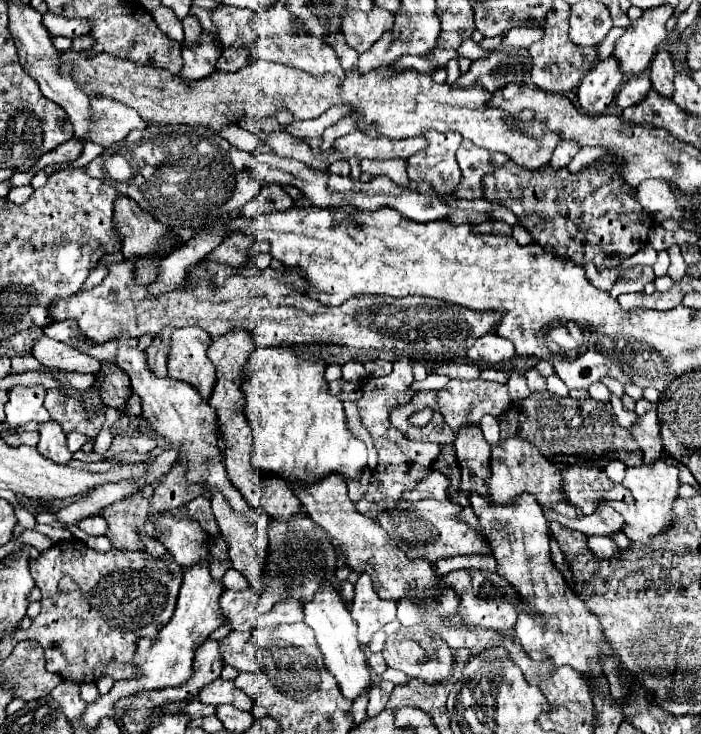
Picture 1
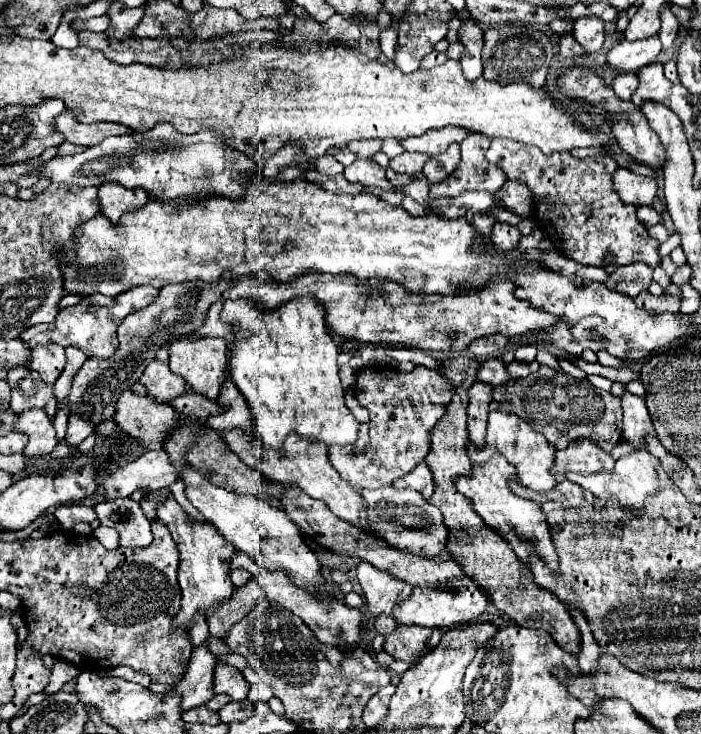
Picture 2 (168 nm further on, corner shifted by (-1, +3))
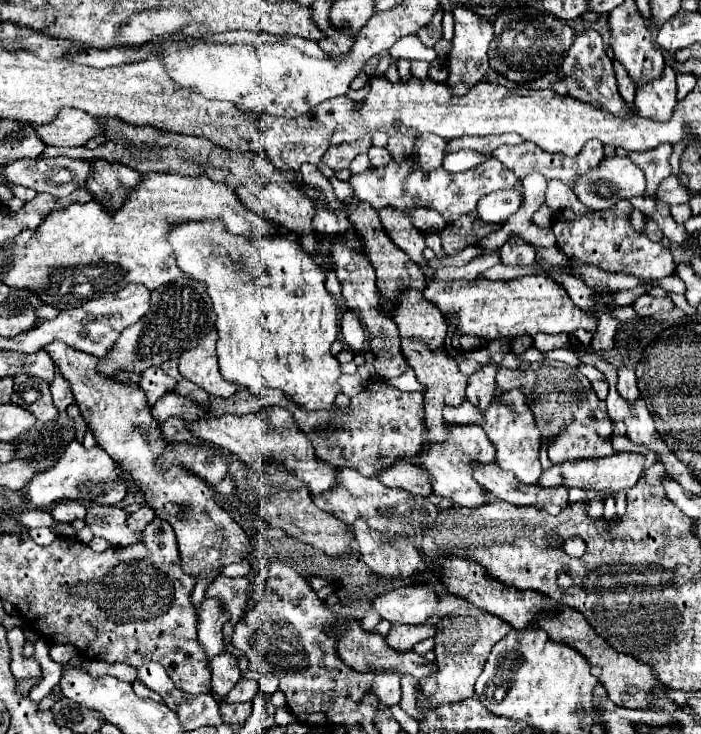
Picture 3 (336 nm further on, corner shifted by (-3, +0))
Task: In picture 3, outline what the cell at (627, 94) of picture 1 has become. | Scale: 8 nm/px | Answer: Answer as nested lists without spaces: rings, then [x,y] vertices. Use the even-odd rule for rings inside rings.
[[[614,60],[614,70],[616,70],[616,78],[618,78],[620,96],[622,96],[628,104],[632,104],[632,102],[634,102],[634,90],[636,90],[634,80],[626,74],[626,68],[624,68],[618,60]]]

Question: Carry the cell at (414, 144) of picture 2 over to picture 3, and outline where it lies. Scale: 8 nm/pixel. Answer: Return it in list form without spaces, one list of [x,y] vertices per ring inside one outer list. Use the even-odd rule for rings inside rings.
[[[460,136],[456,140],[450,140],[446,146],[446,154],[458,152],[458,150],[476,150],[480,154],[492,154],[494,148],[498,148],[504,136]]]

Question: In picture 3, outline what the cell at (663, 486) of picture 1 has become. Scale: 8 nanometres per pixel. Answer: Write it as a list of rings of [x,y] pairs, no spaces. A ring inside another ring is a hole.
[[[616,452],[606,458],[588,458],[588,460],[572,460],[572,462],[562,462],[562,464],[552,464],[542,472],[542,478],[538,480],[536,486],[564,486],[564,488],[582,488],[582,490],[604,490],[610,488],[612,492],[618,490],[628,490],[632,488],[644,468],[644,454],[640,452]]]

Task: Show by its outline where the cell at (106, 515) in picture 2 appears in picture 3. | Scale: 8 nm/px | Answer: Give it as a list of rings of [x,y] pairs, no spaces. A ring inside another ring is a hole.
[[[90,506],[86,510],[86,526],[90,526],[94,536],[106,538],[112,546],[130,546],[142,540],[140,532],[130,530],[126,522],[126,512],[118,506]]]

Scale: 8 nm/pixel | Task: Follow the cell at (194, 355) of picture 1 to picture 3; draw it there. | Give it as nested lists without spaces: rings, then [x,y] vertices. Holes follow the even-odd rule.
[[[216,330],[206,334],[206,338],[202,338],[202,342],[196,348],[184,352],[178,358],[178,370],[180,370],[182,378],[194,382],[208,394],[228,398],[230,394],[236,392],[238,386],[234,386],[232,382],[226,382],[222,378],[222,374],[218,370],[216,342],[218,342]]]

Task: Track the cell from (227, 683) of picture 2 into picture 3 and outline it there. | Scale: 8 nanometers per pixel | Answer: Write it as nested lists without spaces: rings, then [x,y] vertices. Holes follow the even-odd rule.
[[[222,652],[210,660],[212,670],[212,694],[224,698],[240,680],[238,658],[230,652]]]

